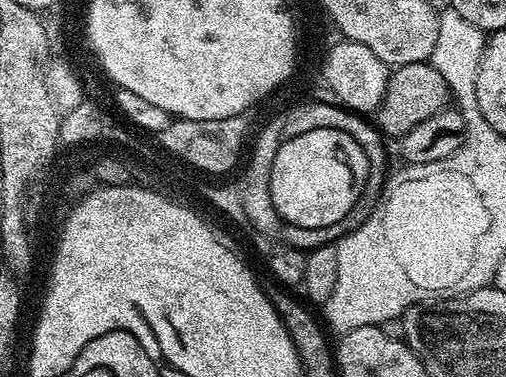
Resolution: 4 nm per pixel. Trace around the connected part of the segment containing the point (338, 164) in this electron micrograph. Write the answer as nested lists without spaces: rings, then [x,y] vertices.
[[[313,129],[292,139],[283,139],[272,163],[273,205],[285,222],[315,227],[339,222],[366,187],[366,173],[372,165],[354,135],[337,129]]]

